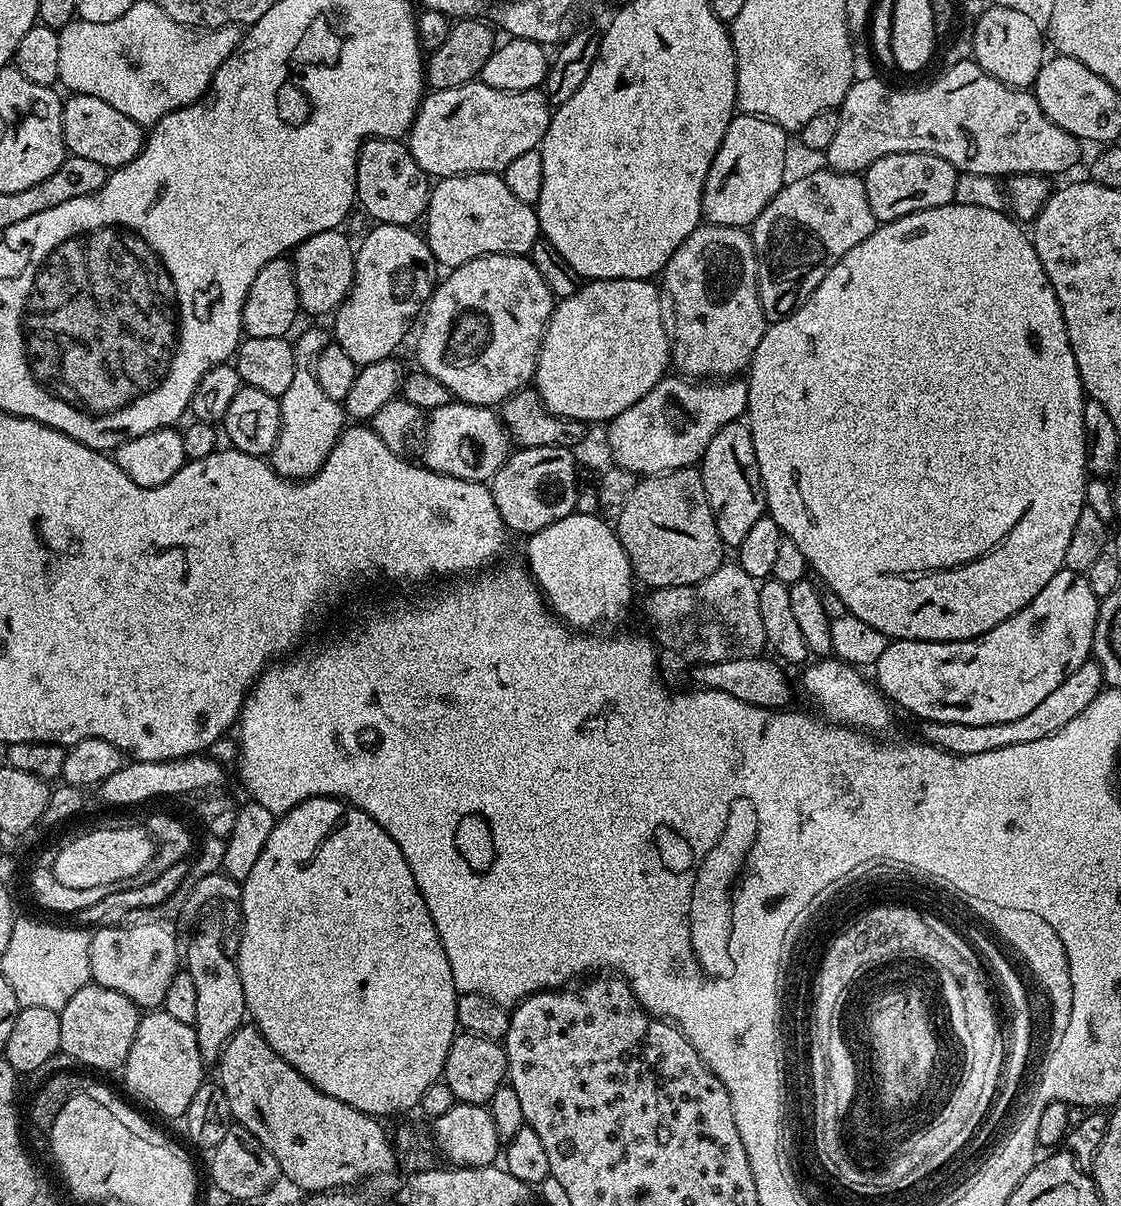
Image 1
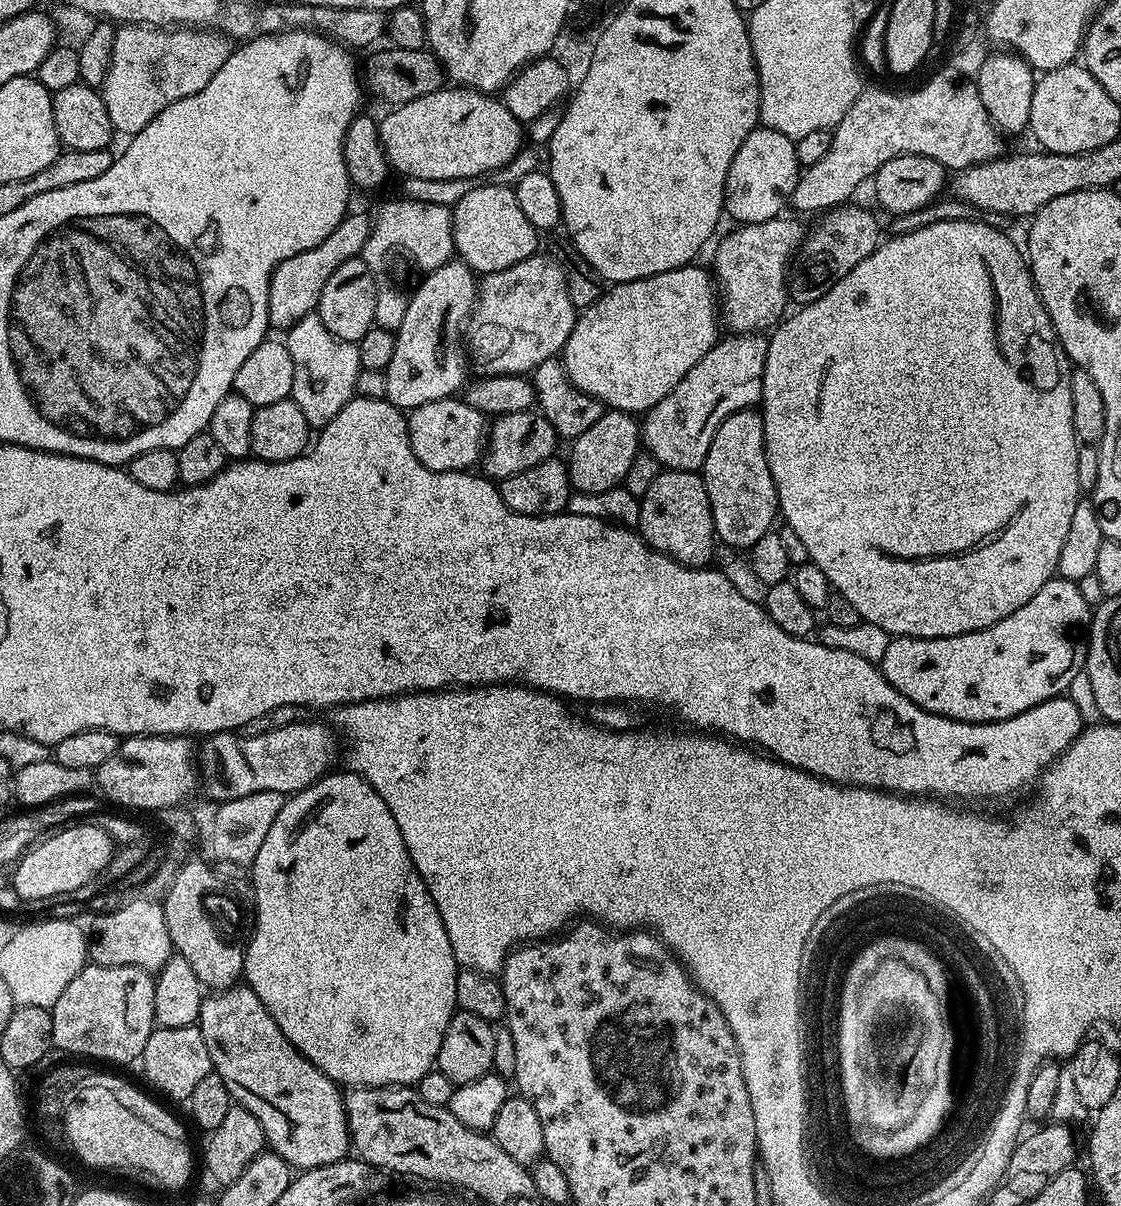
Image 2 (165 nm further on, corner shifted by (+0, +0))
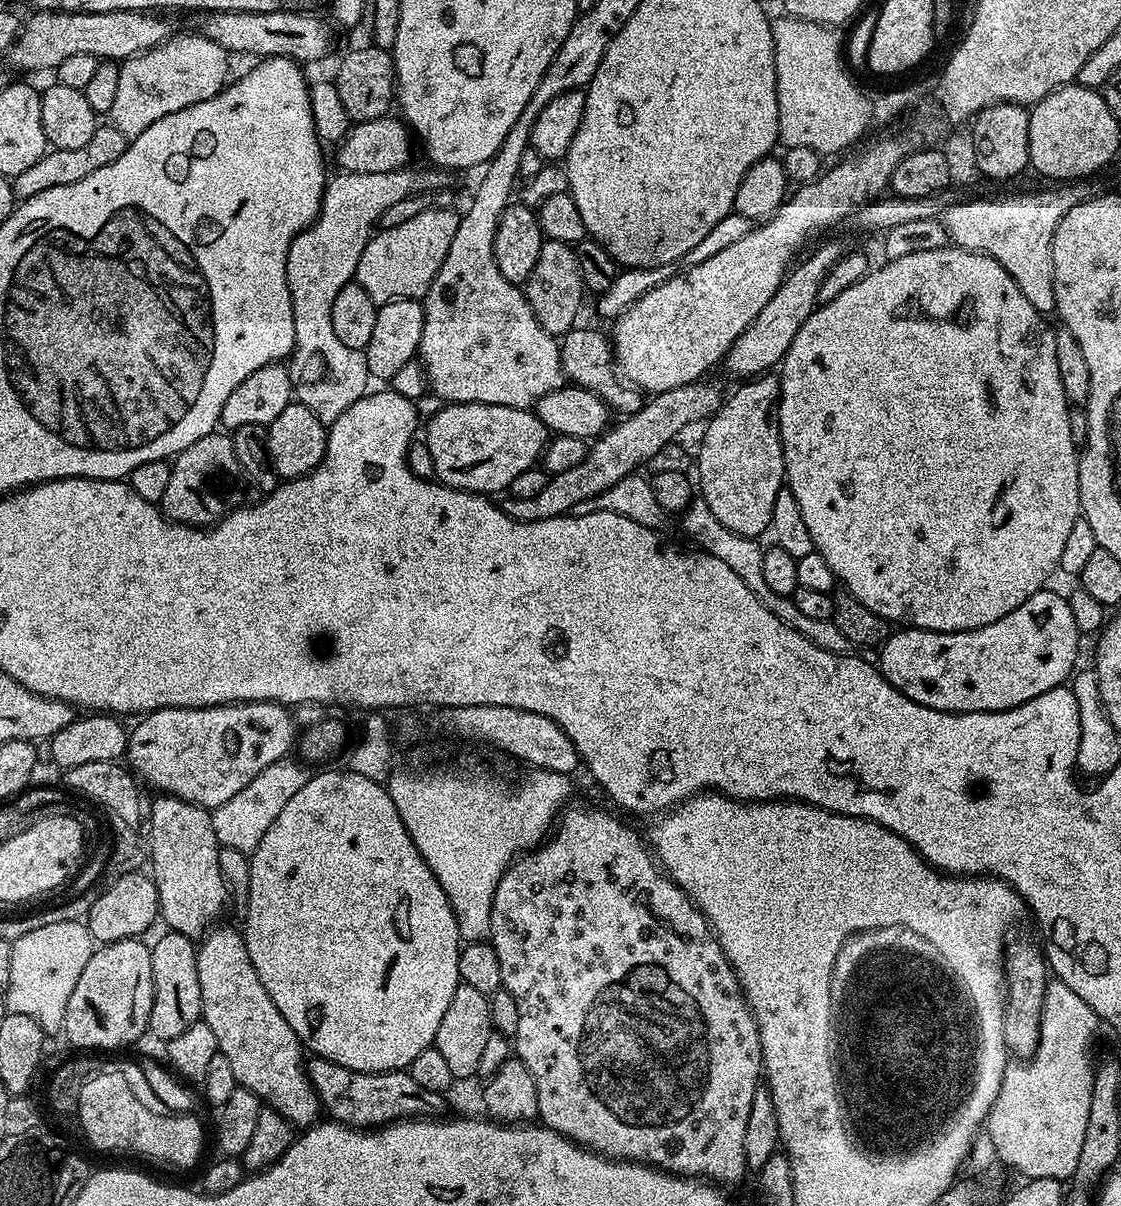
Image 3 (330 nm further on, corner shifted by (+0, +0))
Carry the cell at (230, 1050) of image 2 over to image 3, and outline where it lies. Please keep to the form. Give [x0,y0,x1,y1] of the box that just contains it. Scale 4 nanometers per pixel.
[196,927,322,1129]

